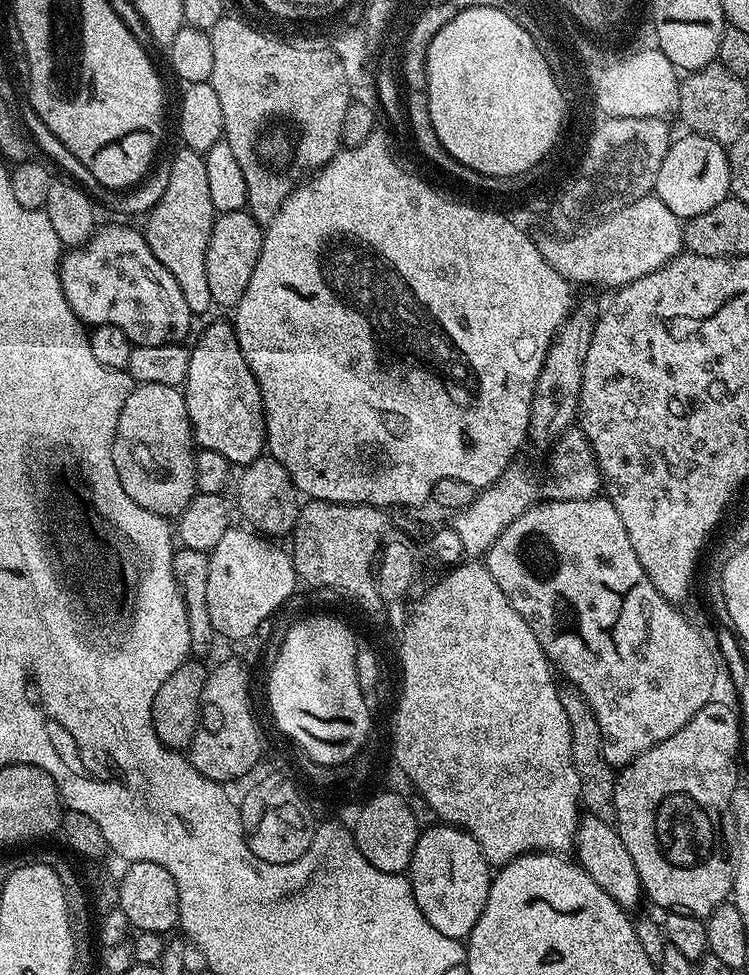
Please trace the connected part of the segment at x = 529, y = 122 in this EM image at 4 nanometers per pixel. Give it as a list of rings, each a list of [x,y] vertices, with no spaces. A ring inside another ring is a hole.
[[[481,7],[459,9],[452,20],[446,22],[446,26],[442,26],[442,30],[438,30],[438,34],[434,34],[426,57],[426,91],[430,106],[430,122],[434,122],[434,130],[442,142],[442,146],[446,146],[450,155],[458,158],[460,164],[465,164],[470,170],[478,171],[484,176],[510,175],[514,170],[527,167],[529,162],[551,143],[556,123],[560,121],[560,96],[554,95],[552,80],[544,80],[544,64],[536,64],[536,56],[528,56],[528,40],[520,40],[520,32],[514,30],[513,24],[504,20],[506,15],[500,9]]]

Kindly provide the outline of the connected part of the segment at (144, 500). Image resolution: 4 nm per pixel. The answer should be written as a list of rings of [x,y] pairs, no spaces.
[[[136,384],[130,398],[126,398],[126,406],[122,406],[122,414],[118,414],[112,457],[118,482],[122,482],[122,490],[126,490],[126,494],[130,494],[130,498],[134,498],[142,510],[150,510],[150,514],[169,518],[180,516],[197,493],[194,478],[196,452],[183,391],[157,384]]]

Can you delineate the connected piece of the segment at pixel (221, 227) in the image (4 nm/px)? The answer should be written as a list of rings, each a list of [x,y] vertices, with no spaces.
[[[251,211],[221,212],[217,215],[210,230],[210,246],[206,246],[206,279],[210,281],[210,298],[217,309],[235,309],[242,294],[246,294],[246,286],[250,286],[250,274],[254,274],[254,266],[258,266],[258,258],[262,254],[263,241],[264,228],[261,221],[252,217]]]

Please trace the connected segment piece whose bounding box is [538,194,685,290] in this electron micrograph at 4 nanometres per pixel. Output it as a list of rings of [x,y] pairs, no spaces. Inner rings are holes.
[[[654,194],[643,196],[614,215],[595,221],[582,237],[560,239],[551,234],[539,237],[538,243],[542,258],[573,285],[601,284],[607,290],[624,288],[685,251],[680,217]]]

